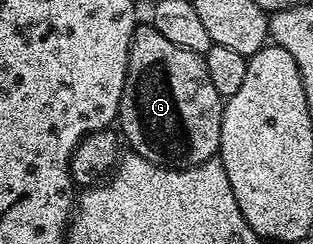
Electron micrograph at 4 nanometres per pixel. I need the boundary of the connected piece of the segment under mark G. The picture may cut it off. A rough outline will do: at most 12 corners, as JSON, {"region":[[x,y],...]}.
{"region":[[132,37],[118,115],[131,153],[185,170],[220,152],[203,57]]}

